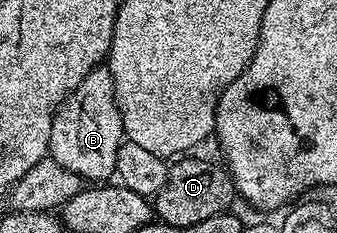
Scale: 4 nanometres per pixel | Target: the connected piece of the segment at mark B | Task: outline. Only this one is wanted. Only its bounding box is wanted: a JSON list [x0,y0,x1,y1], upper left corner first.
[49,66,124,181]

